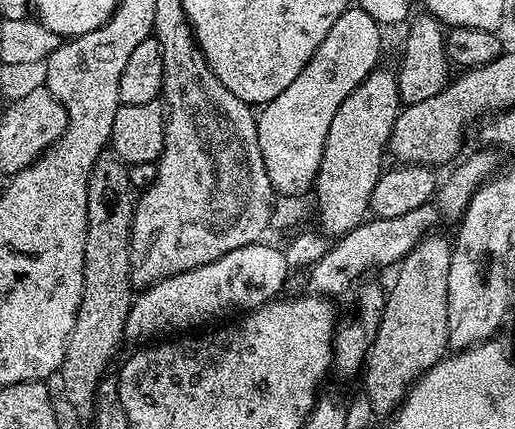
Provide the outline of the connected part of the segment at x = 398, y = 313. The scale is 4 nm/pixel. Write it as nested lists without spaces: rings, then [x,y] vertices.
[[[439,234],[425,236],[411,252],[397,265],[394,285],[389,285],[386,293],[384,314],[380,318],[380,330],[376,330],[376,342],[366,355],[364,393],[371,400],[375,413],[393,413],[400,401],[410,391],[410,386],[423,376],[432,366],[439,364],[448,352],[448,266],[452,251],[451,241]]]

